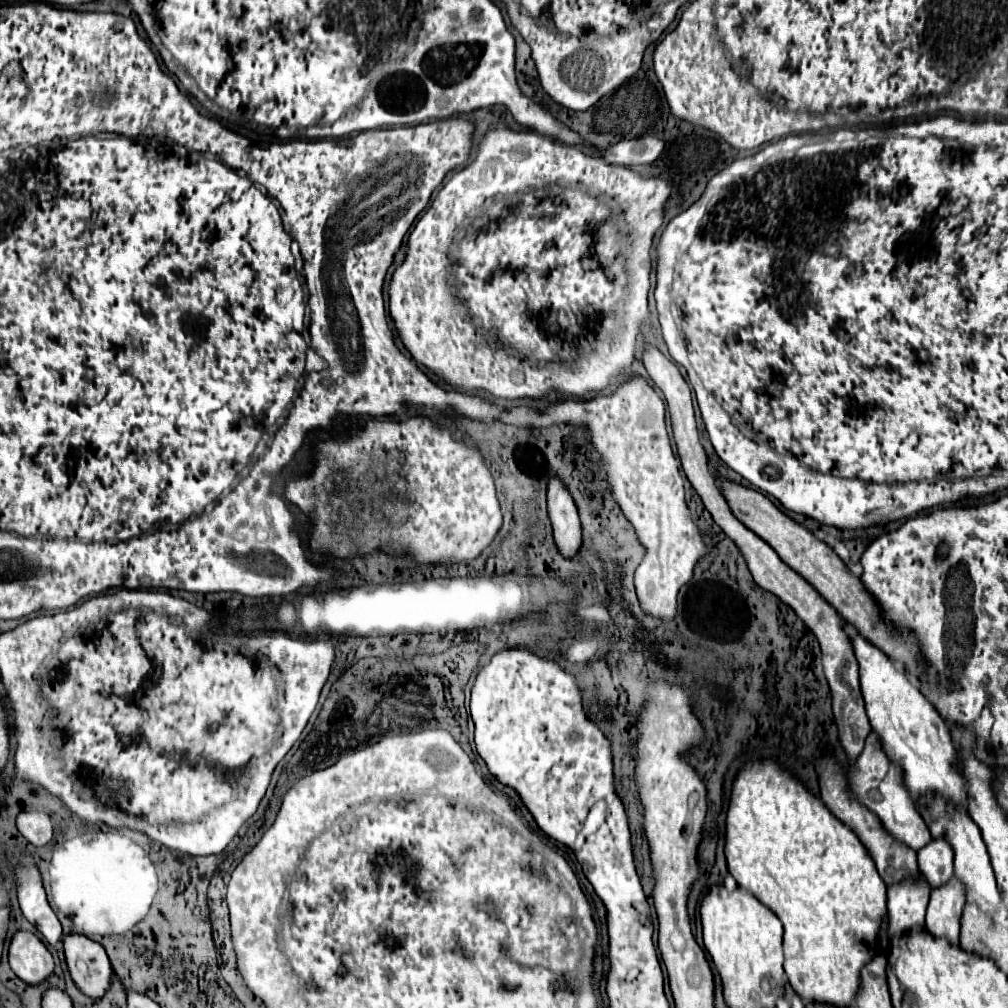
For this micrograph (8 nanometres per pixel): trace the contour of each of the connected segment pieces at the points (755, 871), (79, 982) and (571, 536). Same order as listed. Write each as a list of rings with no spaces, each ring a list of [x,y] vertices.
[[[771,761],[749,763],[737,775],[727,811],[725,855],[737,885],[749,891],[783,923],[785,975],[803,1003],[853,1007],[861,989],[861,969],[877,955],[881,925],[887,917],[887,885],[857,835],[837,821],[805,785]]]
[[[67,935],[63,947],[69,975],[77,989],[91,999],[101,999],[109,991],[113,975],[105,949],[83,935]]]
[[[553,477],[549,481],[547,497],[555,543],[563,557],[573,557],[581,545],[581,525],[577,507],[559,477]]]

